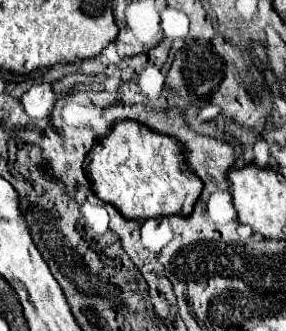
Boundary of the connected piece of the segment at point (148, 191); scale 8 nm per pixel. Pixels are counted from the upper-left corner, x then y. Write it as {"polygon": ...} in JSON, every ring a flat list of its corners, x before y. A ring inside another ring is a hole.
{"polygon":[[136,121,116,123,112,131,92,147,92,151,88,153,86,175,92,183,92,193,100,197,104,203,114,205,122,213,122,217,132,221,146,221,170,215,190,217,194,203,202,193,202,181,186,169,186,163,182,159,182,145,176,143,172,137,154,133,152,129]]}

